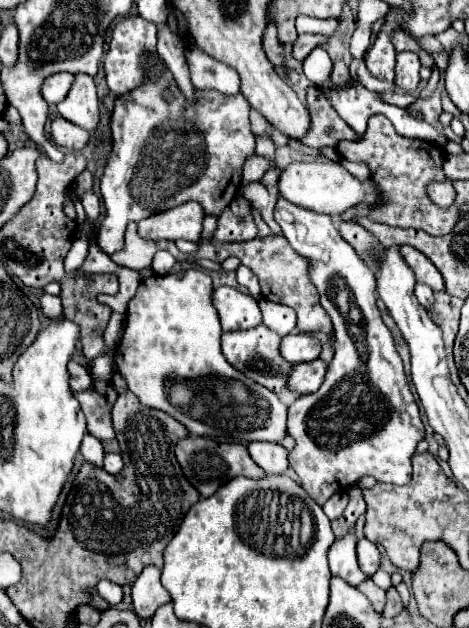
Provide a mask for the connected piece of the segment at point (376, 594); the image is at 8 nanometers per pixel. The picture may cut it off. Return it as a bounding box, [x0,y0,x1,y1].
[356,580,386,612]

